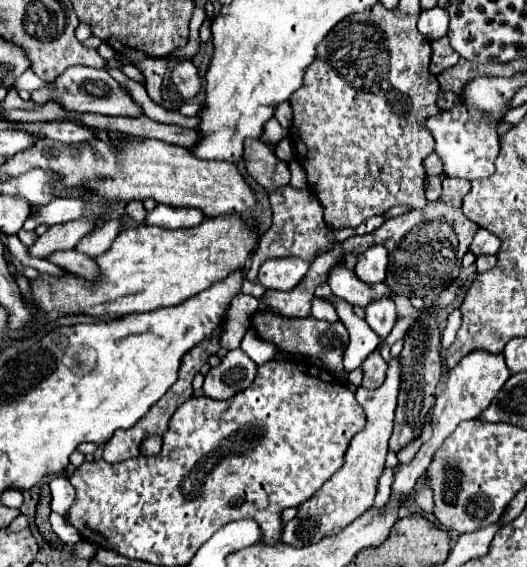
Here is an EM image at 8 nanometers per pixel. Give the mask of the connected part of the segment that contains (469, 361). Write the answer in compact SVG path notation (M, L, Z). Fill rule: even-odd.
M479 349L479 351L473 351L473 353L465 355L457 363L457 367L449 373L445 389L437 395L435 409L433 409L433 421L435 423L431 423L431 437L421 445L421 449L417 451L417 455L415 455L415 459L411 463L399 465L399 471L395 473L395 483L391 487L393 493L409 493L413 489L417 477L427 471L427 467L429 467L435 451L443 443L443 439L447 435L451 435L461 421L473 419L479 413L483 413L509 377L511 377L511 371L509 371L509 367L505 363L503 353L489 353L489 351Z

